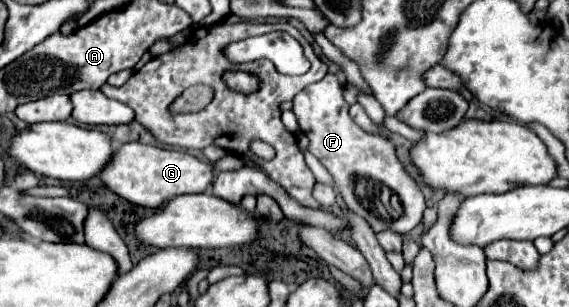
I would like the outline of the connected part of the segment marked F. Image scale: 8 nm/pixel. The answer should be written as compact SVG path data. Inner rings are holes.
M326 74L324 80L310 84L294 96L292 112L298 118L300 130L310 140L308 152L330 172L346 206L362 216L374 232L394 230L398 234L408 234L422 220L426 208L424 194L416 180L398 162L394 144L382 136L364 132L354 124L348 108L350 106L342 96L342 84L334 74ZM366 180L370 182L366 184Z

